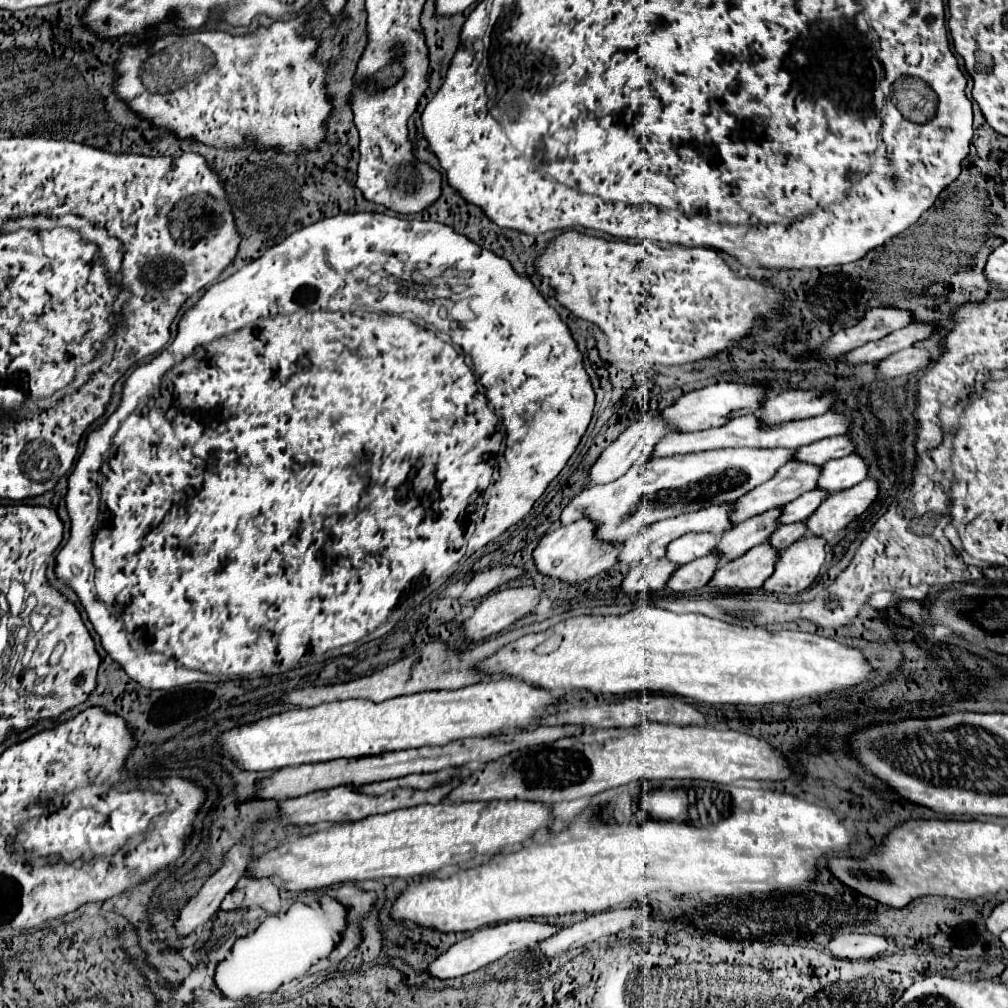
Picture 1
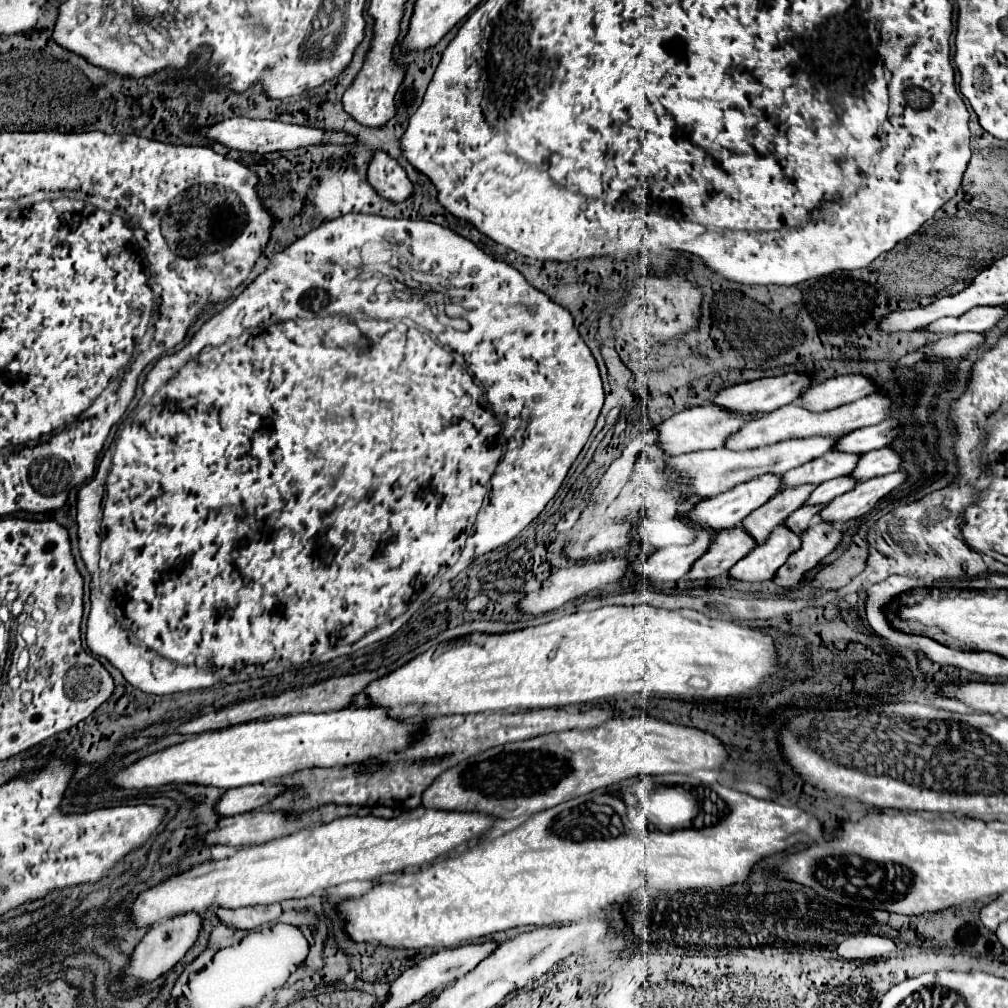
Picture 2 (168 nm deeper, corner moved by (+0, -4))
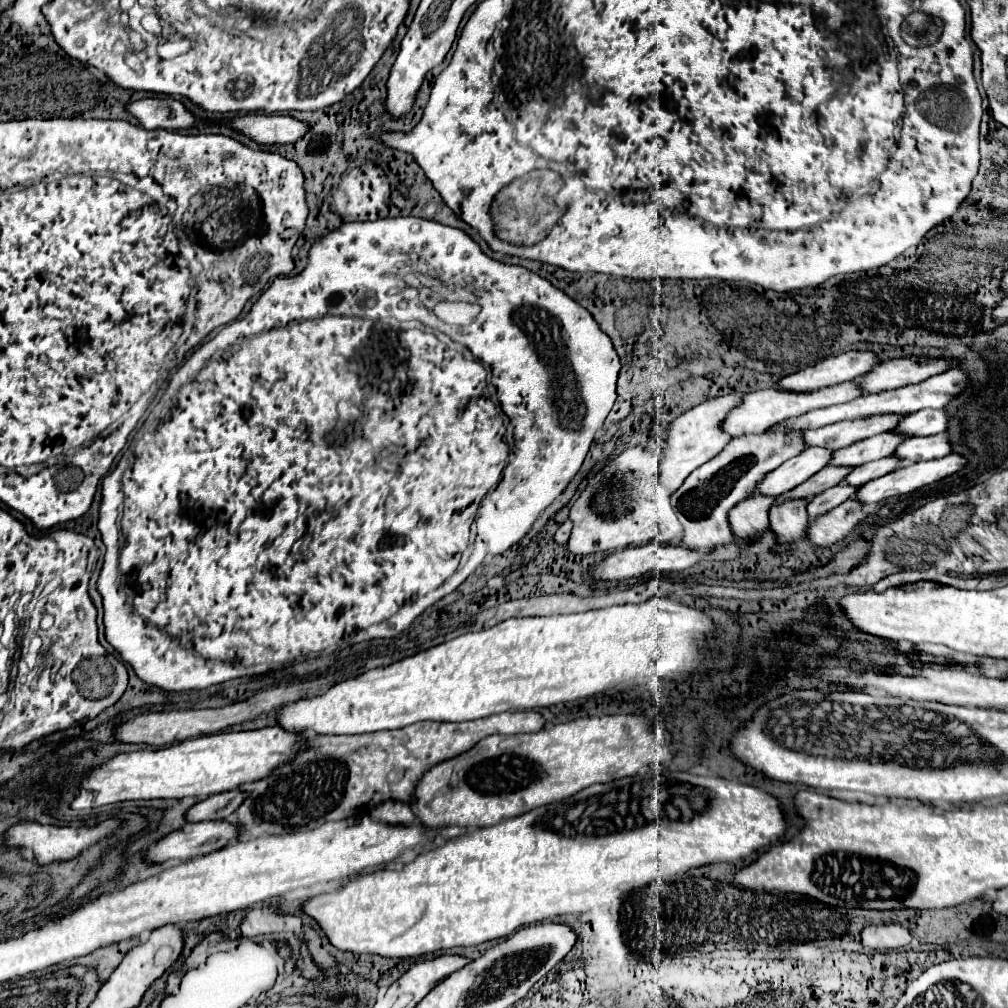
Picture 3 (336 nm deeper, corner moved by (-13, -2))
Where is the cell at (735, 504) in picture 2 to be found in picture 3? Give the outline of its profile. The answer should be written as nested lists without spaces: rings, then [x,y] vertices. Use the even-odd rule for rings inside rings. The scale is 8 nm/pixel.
[[[806,449],[800,455],[788,459],[778,469],[764,475],[764,479],[754,487],[752,495],[764,495],[764,497],[778,497],[796,485],[810,479],[814,473],[818,473],[826,463],[830,461],[832,451],[828,449]]]

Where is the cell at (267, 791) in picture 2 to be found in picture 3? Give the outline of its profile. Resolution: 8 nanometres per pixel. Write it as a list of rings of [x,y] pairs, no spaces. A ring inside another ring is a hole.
[[[234,789],[234,791],[226,791],[226,793],[218,793],[218,795],[212,795],[200,803],[196,803],[186,819],[190,823],[194,821],[208,821],[208,819],[230,819],[236,809],[246,801],[248,793],[240,791],[240,789]]]

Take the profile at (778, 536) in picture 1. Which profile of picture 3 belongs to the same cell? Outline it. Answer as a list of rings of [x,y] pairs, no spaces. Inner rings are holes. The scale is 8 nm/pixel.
[[[840,483],[840,485],[836,485],[834,489],[828,489],[828,491],[816,495],[816,497],[808,503],[808,507],[806,507],[806,509],[808,509],[808,517],[810,517],[810,519],[816,519],[816,517],[828,513],[830,509],[838,507],[838,505],[844,503],[846,499],[854,497],[856,489],[858,489],[858,487],[850,487],[850,485]]]

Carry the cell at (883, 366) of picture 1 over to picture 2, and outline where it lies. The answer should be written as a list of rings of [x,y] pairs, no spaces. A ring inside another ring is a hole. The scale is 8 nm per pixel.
[[[955,333],[955,335],[947,335],[943,339],[939,339],[937,343],[923,347],[921,353],[925,357],[965,357],[969,353],[969,349],[981,347],[985,343],[985,335],[983,333]]]

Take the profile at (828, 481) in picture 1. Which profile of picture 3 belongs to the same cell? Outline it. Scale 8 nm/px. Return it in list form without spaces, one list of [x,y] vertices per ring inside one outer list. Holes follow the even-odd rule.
[[[946,433],[938,435],[928,435],[928,437],[908,437],[904,439],[896,451],[894,457],[906,463],[916,463],[916,461],[930,461],[930,459],[940,459],[950,453],[950,441]]]

